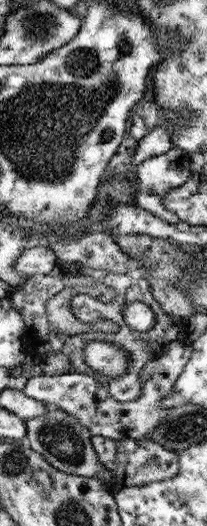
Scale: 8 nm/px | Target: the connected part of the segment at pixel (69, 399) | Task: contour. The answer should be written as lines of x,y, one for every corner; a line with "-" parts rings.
190,342
172,343
162,356
141,365
138,373
140,394
132,400
115,401
110,397
107,386
96,383
88,373
68,372
61,375
38,375
27,378
22,394
48,402
72,415
91,436
100,435
110,439
134,439
137,441
147,436
163,421
170,411
168,405
161,407
161,400
173,391
174,381
184,368
191,353

